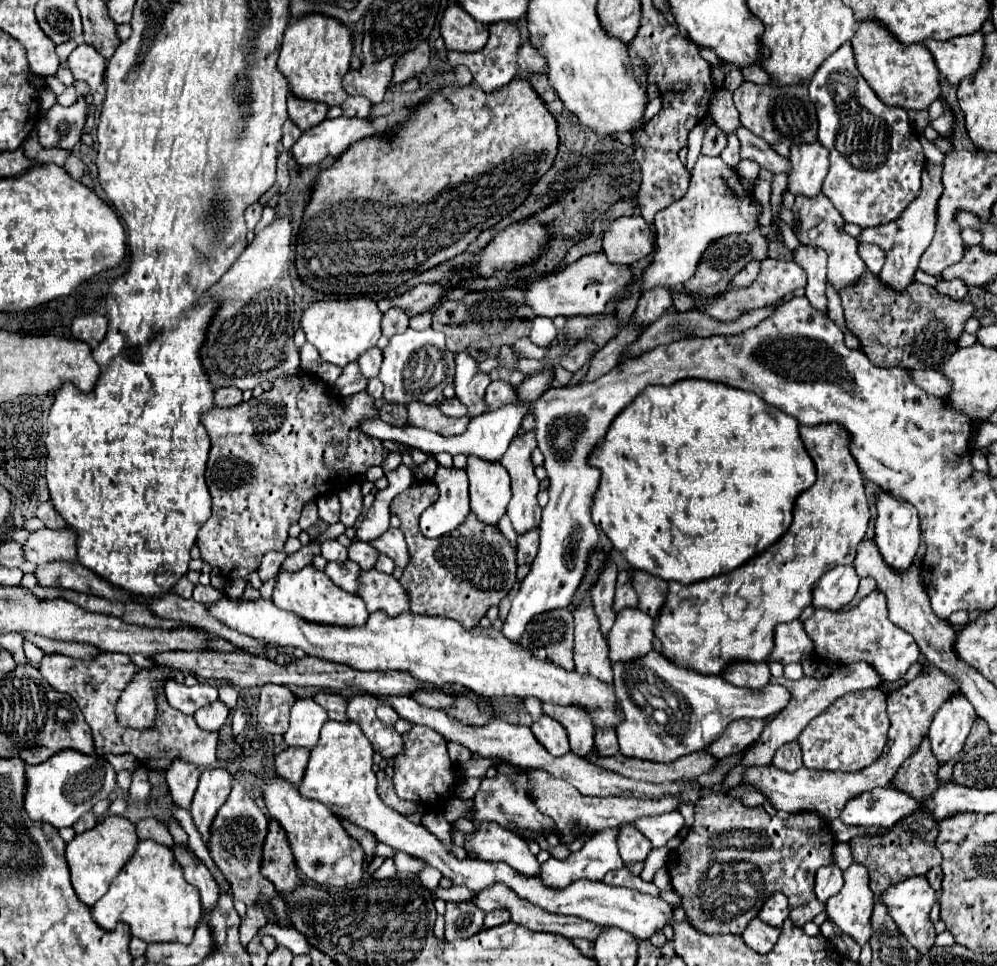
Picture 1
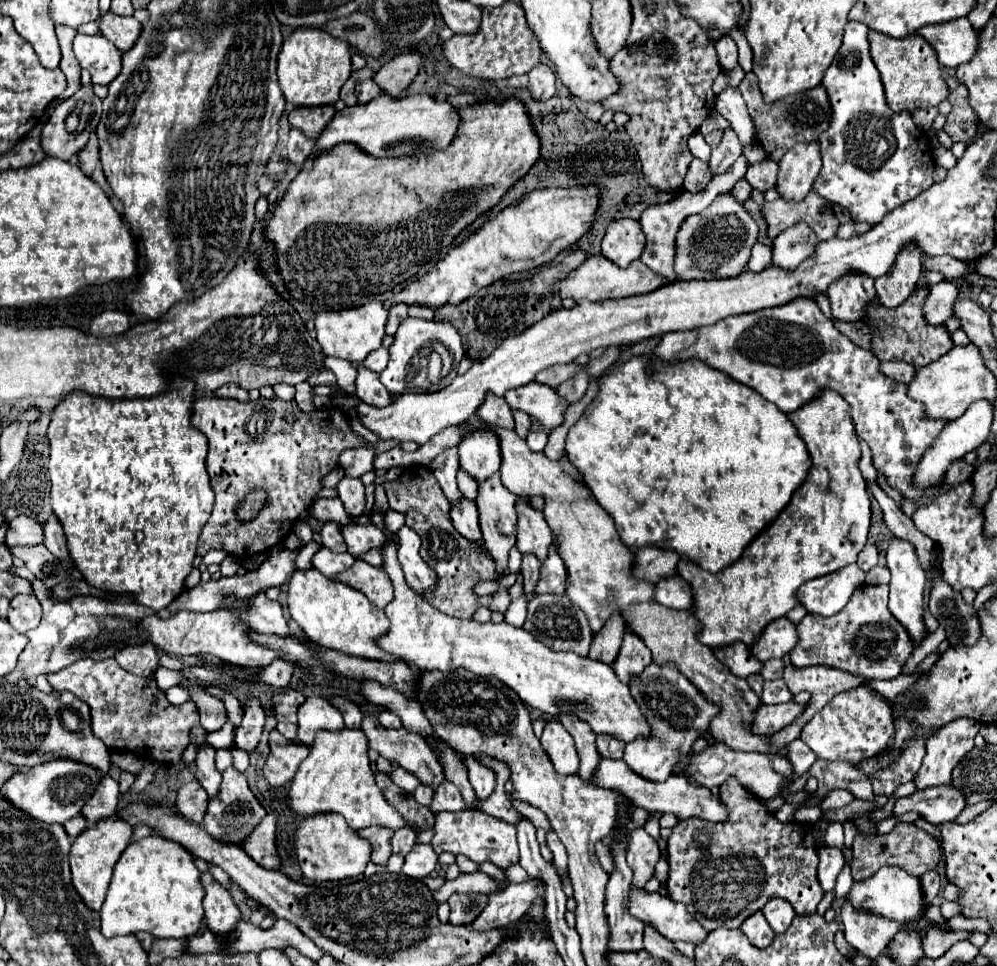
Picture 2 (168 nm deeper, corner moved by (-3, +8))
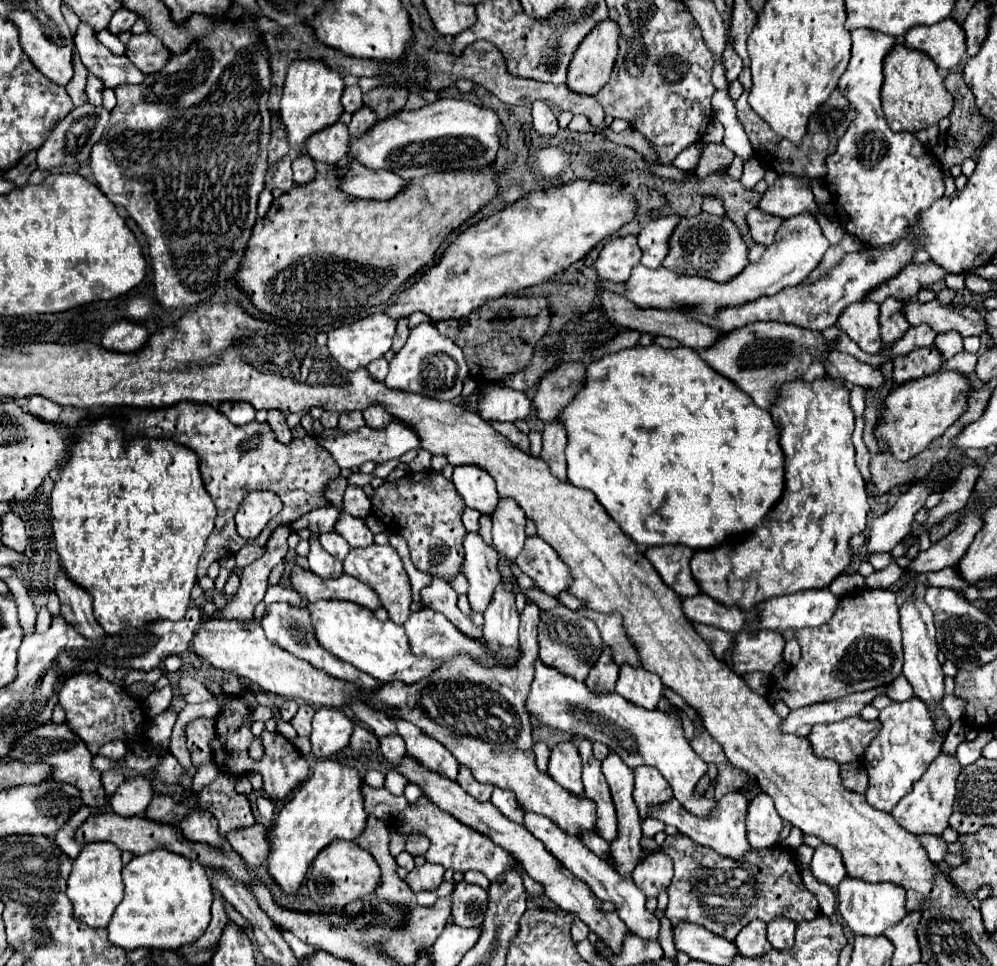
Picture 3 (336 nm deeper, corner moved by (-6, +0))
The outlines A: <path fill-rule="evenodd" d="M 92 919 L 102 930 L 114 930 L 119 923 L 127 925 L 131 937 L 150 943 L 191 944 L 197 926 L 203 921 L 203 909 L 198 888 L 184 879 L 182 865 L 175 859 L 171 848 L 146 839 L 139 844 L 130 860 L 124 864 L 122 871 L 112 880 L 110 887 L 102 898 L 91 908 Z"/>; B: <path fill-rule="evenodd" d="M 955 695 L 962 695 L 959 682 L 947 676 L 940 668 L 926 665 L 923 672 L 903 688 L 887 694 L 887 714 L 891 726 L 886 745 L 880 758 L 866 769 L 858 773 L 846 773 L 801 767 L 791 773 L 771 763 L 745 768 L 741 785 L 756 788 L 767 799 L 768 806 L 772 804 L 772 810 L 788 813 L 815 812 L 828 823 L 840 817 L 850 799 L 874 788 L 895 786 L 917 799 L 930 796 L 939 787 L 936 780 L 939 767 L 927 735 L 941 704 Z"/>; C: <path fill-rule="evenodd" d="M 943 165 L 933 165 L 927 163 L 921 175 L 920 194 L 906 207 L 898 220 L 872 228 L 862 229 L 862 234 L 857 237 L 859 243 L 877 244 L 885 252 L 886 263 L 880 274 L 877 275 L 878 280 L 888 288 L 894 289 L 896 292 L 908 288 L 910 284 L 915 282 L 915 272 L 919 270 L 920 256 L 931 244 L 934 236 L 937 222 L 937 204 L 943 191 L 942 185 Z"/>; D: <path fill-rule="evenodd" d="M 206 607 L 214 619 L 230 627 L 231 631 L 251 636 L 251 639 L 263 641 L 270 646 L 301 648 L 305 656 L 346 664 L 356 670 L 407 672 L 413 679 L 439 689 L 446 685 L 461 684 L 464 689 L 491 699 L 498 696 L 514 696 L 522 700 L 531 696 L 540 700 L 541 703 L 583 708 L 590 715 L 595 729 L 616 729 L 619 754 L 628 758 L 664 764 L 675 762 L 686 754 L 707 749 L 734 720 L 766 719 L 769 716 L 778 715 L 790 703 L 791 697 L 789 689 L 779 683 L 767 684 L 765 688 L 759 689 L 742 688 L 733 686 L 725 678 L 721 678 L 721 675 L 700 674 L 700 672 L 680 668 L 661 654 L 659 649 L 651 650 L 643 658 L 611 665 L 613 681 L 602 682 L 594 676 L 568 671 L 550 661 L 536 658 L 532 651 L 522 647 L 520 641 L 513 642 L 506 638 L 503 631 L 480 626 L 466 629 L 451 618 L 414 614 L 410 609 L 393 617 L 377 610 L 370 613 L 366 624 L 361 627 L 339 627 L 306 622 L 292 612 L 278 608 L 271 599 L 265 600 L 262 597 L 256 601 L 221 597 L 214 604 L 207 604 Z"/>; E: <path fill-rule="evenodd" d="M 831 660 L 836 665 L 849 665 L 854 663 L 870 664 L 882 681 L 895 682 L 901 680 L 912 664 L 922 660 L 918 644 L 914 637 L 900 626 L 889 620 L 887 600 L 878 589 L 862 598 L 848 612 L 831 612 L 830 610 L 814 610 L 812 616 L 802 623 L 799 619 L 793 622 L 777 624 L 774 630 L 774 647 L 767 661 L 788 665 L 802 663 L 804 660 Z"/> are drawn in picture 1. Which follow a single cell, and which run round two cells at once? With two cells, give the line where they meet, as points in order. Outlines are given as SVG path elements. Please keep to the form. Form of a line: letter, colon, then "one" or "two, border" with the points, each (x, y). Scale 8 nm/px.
A: one
B: two, border (926, 737), (920, 742), (917, 749), (899, 766), (890, 781), (892, 785)
C: one
D: two, border (612, 682), (617, 702), (624, 717), (616, 728)
E: two, border (803, 623), (803, 630), (812, 644), (812, 656), (814, 658)

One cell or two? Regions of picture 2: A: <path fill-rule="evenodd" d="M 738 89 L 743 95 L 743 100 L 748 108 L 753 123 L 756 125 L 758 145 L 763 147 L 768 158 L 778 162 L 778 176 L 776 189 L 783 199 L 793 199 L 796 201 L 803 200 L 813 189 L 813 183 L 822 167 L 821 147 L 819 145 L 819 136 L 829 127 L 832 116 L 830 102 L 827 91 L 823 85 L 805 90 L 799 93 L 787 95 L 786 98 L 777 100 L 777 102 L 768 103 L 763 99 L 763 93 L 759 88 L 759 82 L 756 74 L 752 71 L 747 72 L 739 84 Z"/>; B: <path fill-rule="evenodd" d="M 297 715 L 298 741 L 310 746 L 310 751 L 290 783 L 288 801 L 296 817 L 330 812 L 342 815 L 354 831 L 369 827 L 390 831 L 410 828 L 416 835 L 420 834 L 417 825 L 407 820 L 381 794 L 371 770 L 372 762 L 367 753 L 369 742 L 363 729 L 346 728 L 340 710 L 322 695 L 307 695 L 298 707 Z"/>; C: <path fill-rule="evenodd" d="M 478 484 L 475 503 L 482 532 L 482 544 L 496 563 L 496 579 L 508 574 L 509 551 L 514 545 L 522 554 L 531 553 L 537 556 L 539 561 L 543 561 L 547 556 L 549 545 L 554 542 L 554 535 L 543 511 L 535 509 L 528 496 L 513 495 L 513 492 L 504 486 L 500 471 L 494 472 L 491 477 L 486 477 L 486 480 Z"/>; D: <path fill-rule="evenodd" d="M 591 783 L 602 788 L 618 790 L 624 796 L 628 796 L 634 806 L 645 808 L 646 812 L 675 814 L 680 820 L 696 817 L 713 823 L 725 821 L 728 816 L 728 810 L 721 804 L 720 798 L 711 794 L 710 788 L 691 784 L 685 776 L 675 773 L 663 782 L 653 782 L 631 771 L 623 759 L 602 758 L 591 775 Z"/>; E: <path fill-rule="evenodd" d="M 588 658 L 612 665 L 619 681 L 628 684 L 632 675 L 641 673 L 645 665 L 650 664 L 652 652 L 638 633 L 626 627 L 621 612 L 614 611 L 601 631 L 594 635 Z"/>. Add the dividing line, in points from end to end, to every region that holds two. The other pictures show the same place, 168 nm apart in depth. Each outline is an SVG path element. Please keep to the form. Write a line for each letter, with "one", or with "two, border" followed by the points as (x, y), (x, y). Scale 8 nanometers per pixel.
A: two, border (817, 141), (795, 143), (780, 158), (778, 163)
B: two, border (344, 727), (336, 730), (319, 728), (315, 732), (314, 740), (310, 745)
C: two, border (518, 497), (515, 500), (517, 518), (515, 525), (516, 544)
D: one
E: two, border (627, 628), (622, 635), (620, 648), (612, 661), (612, 665)

